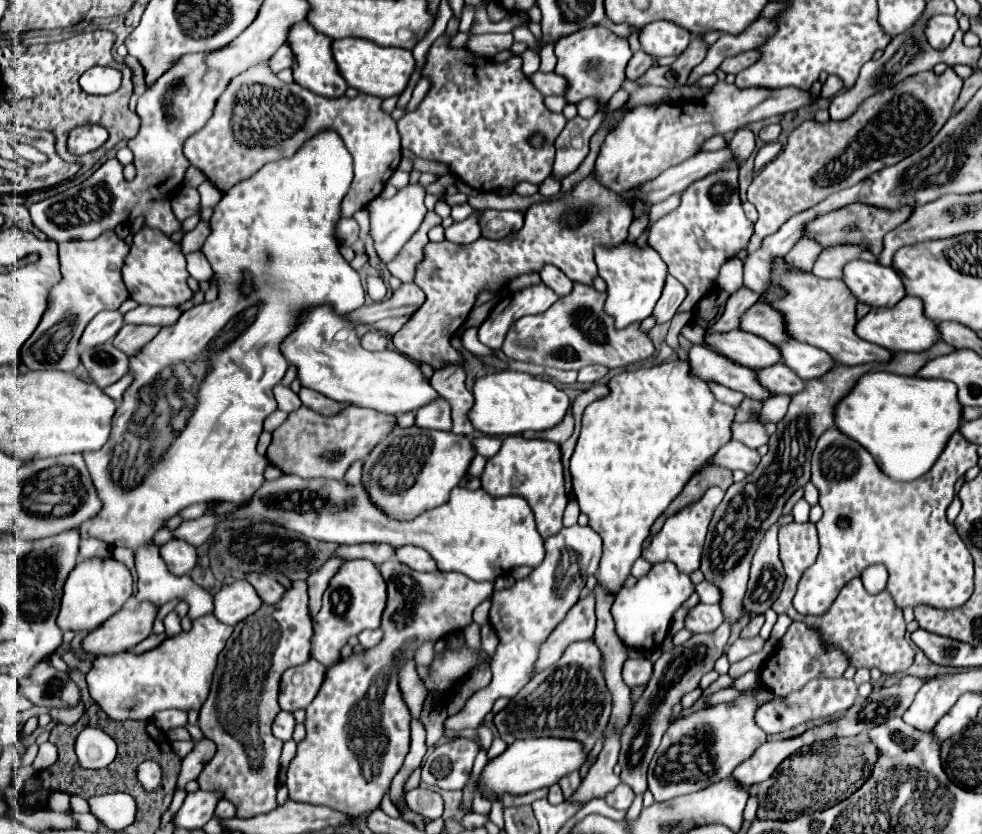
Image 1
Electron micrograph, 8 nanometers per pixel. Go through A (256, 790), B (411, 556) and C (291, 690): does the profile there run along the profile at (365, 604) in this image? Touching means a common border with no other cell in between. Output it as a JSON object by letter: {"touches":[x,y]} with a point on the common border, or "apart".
{"A":{"touches":[311,637]},"B":"apart","C":{"touches":[319,661]}}

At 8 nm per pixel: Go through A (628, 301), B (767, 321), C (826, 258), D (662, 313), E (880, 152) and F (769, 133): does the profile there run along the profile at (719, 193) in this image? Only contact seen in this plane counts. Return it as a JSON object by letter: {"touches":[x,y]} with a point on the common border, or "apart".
{"A":{"touches":[660,256]},"B":"apart","C":"apart","D":{"touches":[683,285]},"E":{"touches":[752,235]},"F":"apart"}

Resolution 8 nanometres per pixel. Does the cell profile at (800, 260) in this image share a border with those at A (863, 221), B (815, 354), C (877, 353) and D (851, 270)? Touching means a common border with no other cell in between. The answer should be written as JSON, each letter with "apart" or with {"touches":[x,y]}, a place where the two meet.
{"A":{"touches":[814,240]},"B":"apart","C":{"touches":[794,268]},"D":"apart"}

